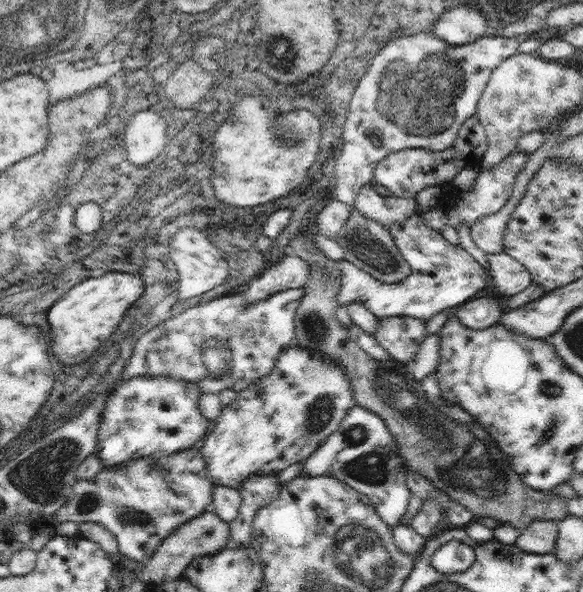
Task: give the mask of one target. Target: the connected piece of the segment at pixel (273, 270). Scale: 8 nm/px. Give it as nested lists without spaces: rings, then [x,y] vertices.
[[[292,254],[283,256],[275,265],[265,268],[261,275],[253,278],[243,293],[245,305],[256,303],[270,295],[295,288],[303,288],[309,279],[309,264]]]

